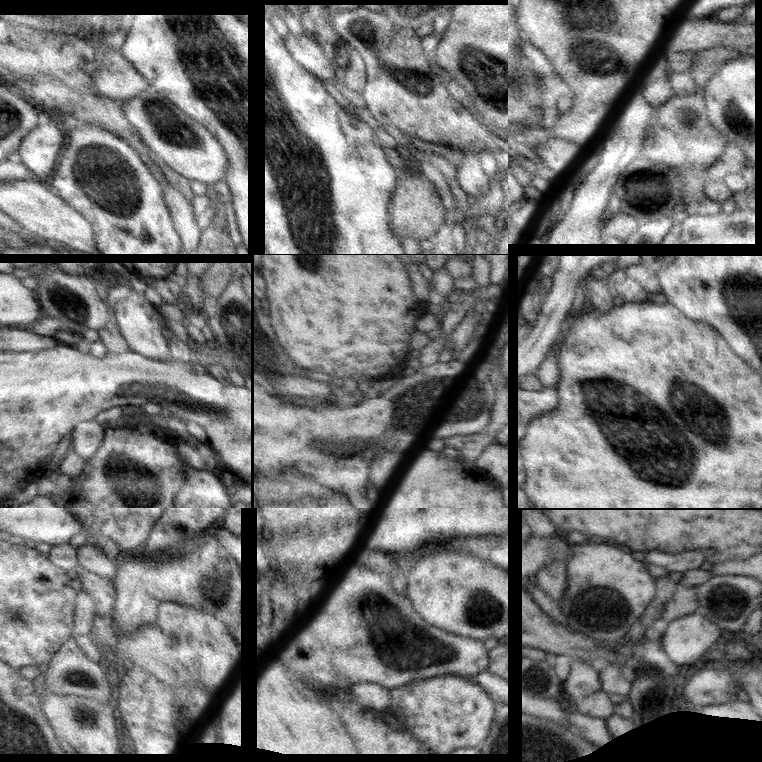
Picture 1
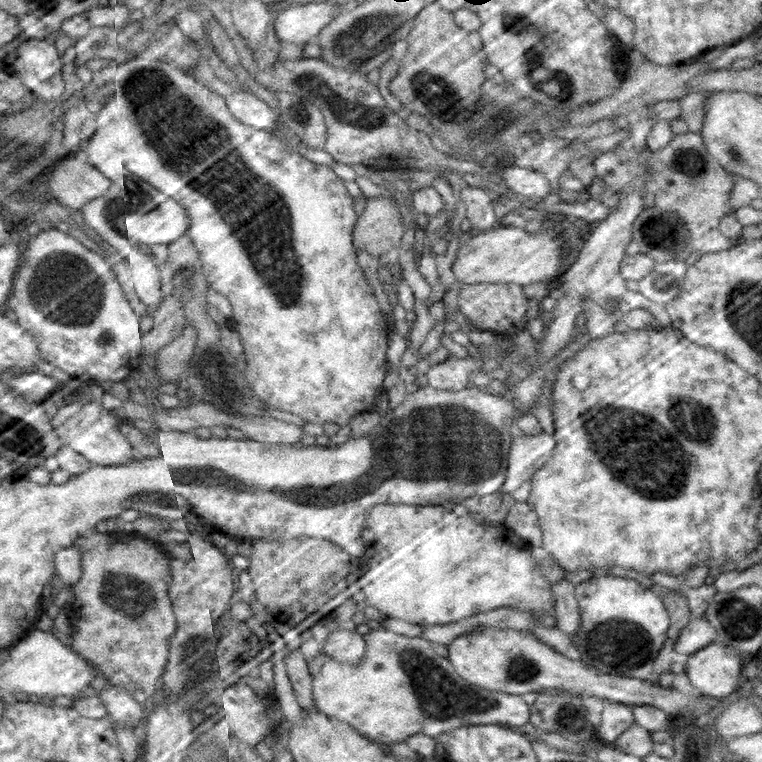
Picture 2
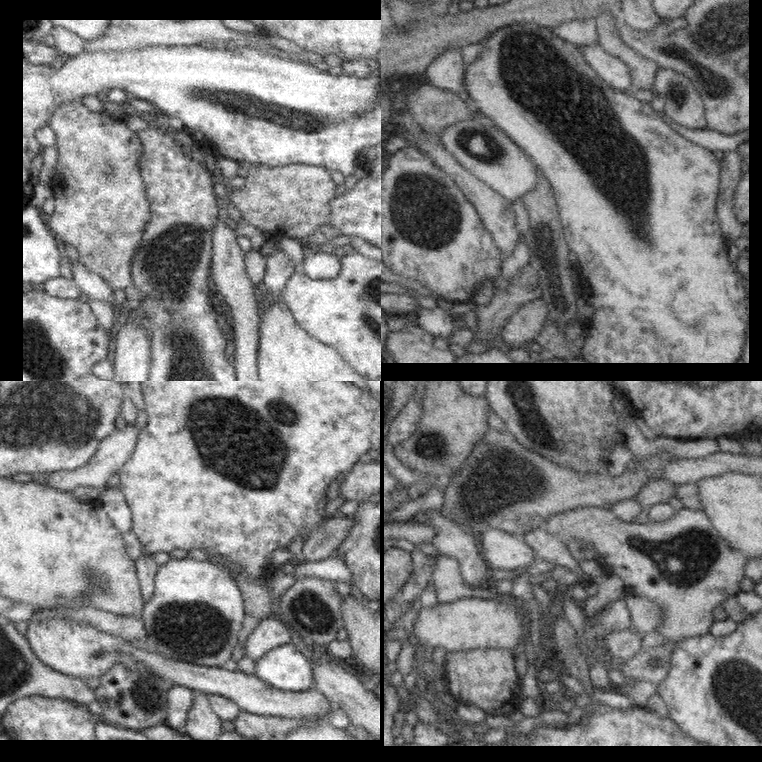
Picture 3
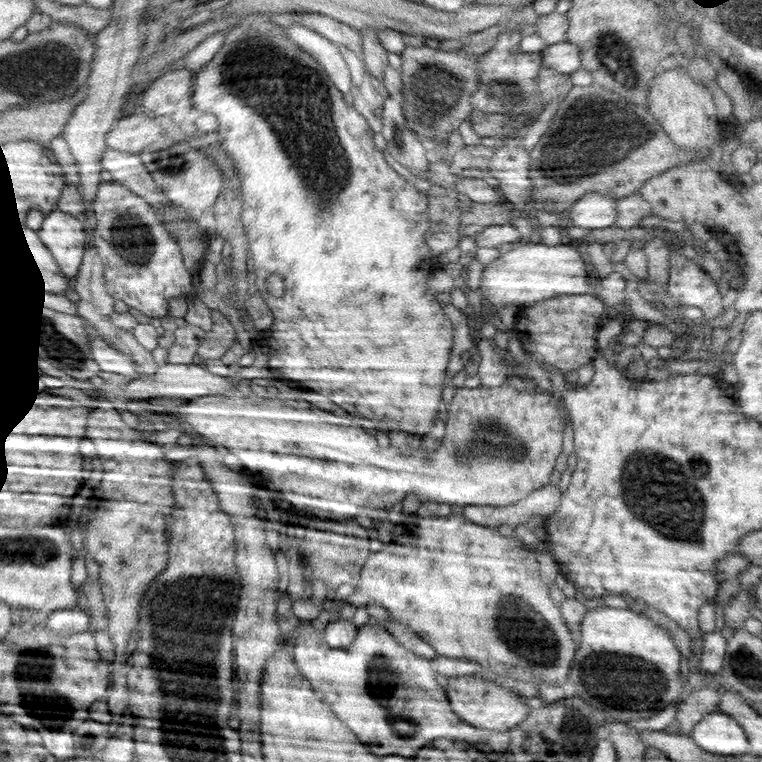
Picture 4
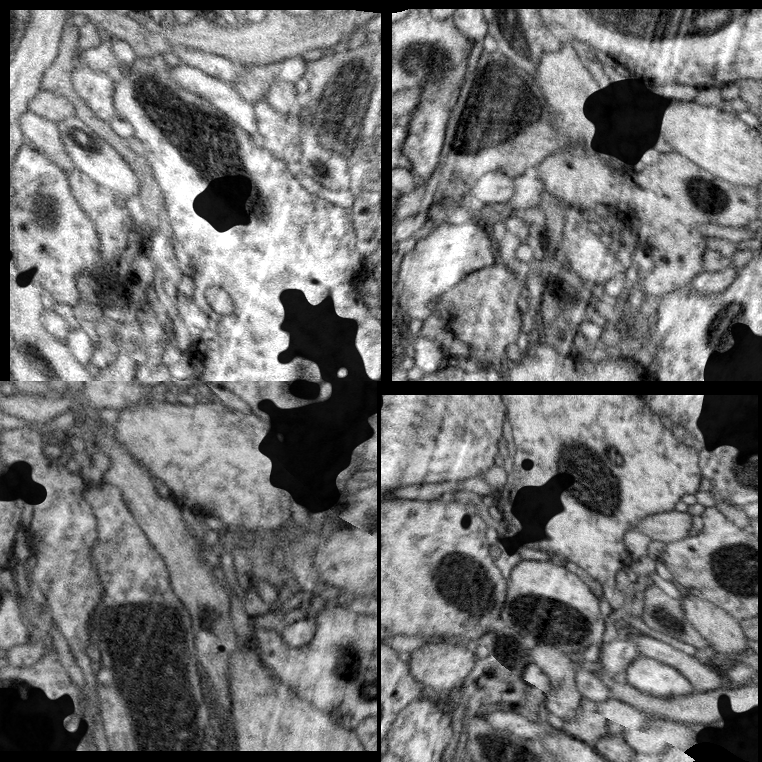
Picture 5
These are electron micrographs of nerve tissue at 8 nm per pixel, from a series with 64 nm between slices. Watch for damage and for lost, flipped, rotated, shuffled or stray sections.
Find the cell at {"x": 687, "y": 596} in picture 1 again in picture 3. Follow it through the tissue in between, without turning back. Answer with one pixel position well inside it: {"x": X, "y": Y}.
{"x": 271, "y": 633}

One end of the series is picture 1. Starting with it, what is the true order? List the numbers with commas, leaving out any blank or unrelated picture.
1, 2, 3, 4, 5

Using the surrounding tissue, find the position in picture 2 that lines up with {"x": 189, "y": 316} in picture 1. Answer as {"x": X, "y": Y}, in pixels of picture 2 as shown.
{"x": 156, "y": 385}

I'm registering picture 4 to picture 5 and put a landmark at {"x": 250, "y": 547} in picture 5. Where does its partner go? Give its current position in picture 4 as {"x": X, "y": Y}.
{"x": 313, "y": 533}

